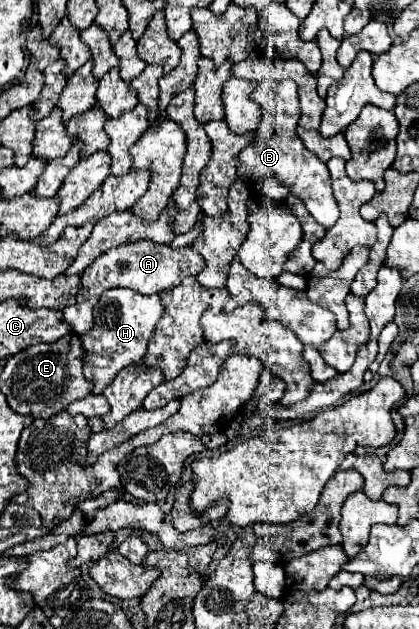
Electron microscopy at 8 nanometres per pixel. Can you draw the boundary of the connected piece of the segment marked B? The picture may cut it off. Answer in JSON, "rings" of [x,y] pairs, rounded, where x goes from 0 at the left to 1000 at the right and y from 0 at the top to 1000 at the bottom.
{"rings":[[[699,127],[630,129],[611,137],[599,148],[599,157],[623,169],[625,191],[609,210],[604,229],[575,238],[575,261],[570,261],[570,283],[589,286],[589,293],[609,293],[632,283],[661,283],[690,296],[695,308],[714,312],[737,340],[776,362],[795,359],[809,347],[809,331],[795,315],[790,283],[780,261],[757,251],[742,238],[728,238],[718,219],[709,219],[709,194],[714,194],[714,153],[709,134]]]}

